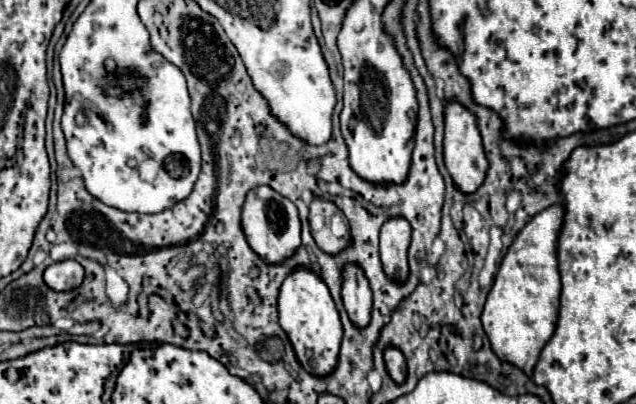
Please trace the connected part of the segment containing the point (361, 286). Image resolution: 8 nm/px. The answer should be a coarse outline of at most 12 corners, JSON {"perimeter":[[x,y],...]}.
{"perimeter":[[354,264],[344,270],[342,300],[354,326],[366,328],[372,292]]}

